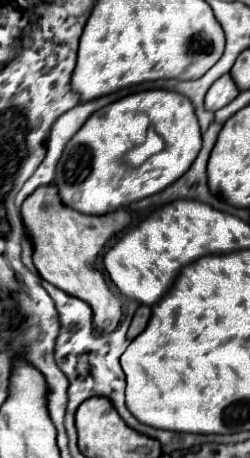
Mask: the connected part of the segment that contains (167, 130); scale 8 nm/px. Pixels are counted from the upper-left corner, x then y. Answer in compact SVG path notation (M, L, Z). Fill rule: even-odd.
M164 89L140 91L110 103L82 125L58 161L56 187L60 191L60 199L68 207L84 215L106 215L172 185L190 169L200 147L202 137L198 119L186 97ZM150 127L164 139L164 149L154 157L148 157L146 163L130 167L122 155L138 147L146 139Z

